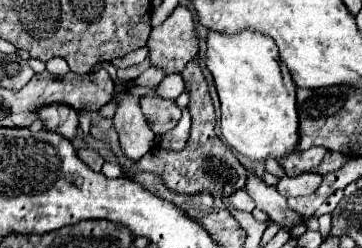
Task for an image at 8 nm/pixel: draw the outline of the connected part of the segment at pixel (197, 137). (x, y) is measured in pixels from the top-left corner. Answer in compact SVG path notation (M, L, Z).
M196 59L186 65L182 79L184 79L184 89L190 91L188 111L192 113L192 129L190 129L190 139L188 139L186 147L180 153L170 153L170 151L162 151L160 147L152 147L144 155L142 161L134 163L126 171L126 175L132 177L132 175L138 175L140 171L152 171L152 173L160 175L166 183L166 187L170 187L176 193L190 195L190 193L208 191L216 199L228 197L234 191L244 189L244 167L214 133L214 121L216 121L214 107L212 107L212 99L208 95L208 85L204 81L204 75L202 75Z

